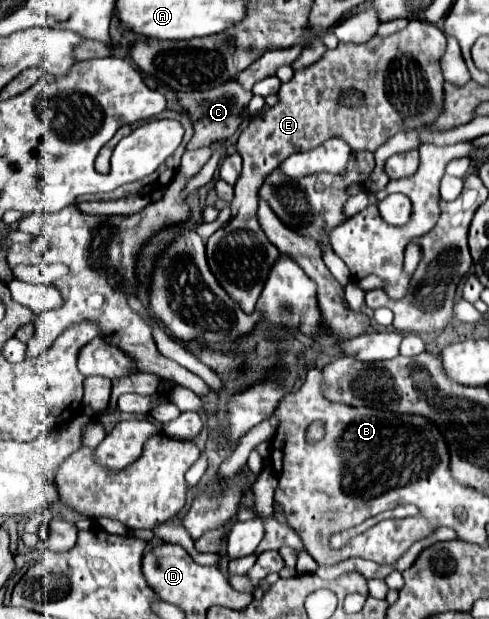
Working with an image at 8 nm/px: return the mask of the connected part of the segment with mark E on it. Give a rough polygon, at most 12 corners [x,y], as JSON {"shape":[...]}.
{"shape":[[446,35],[338,43],[242,131],[232,217],[206,241],[252,313],[280,251],[258,191],[340,137],[376,151],[438,117]]}

